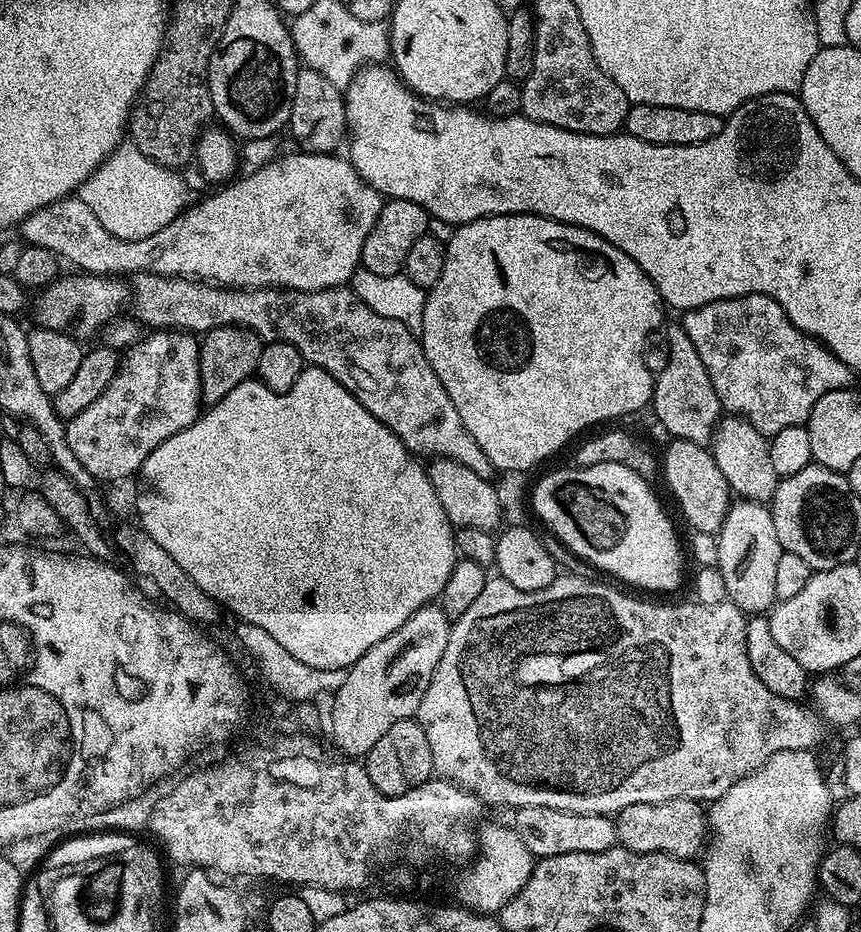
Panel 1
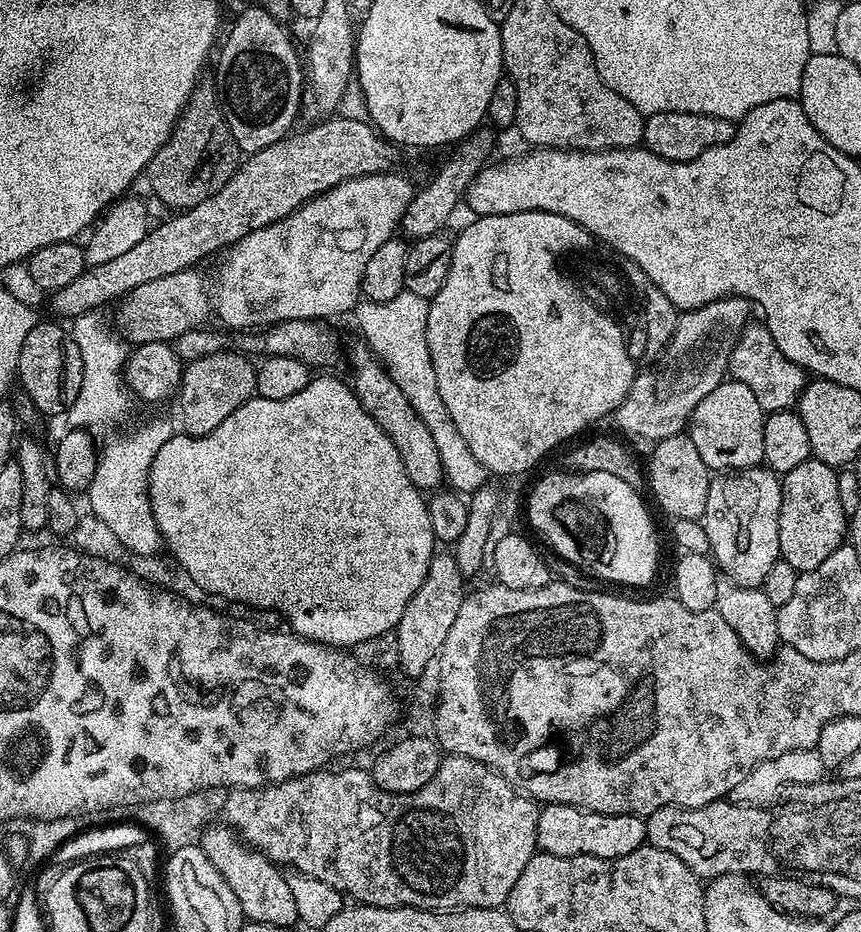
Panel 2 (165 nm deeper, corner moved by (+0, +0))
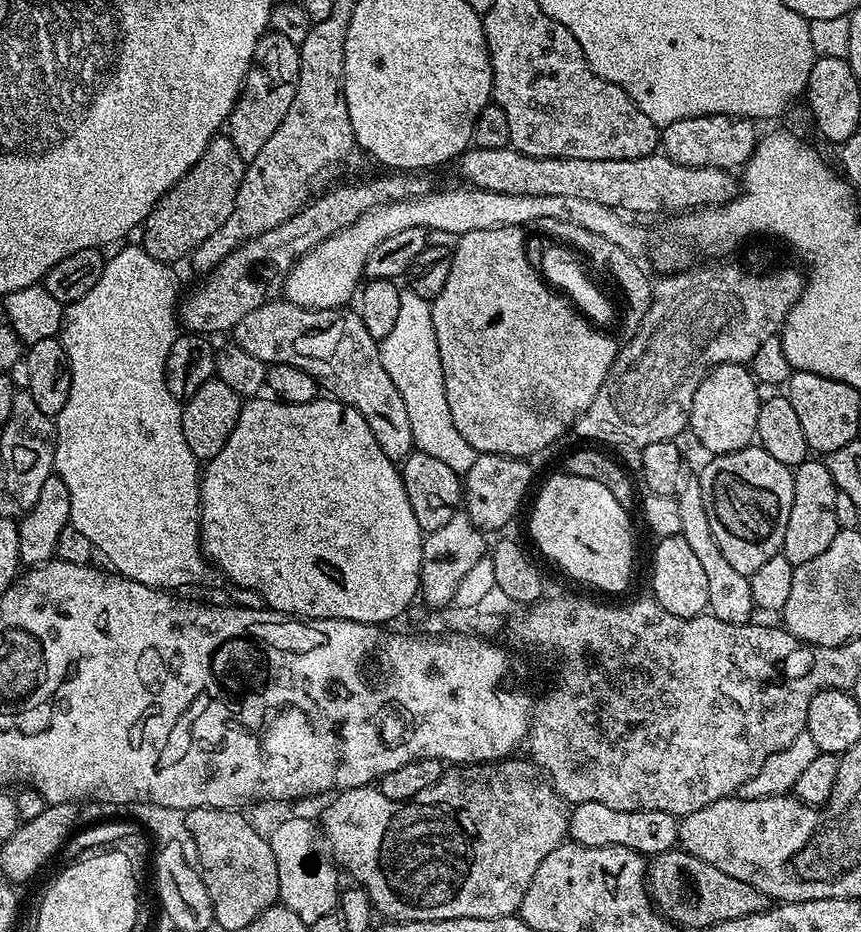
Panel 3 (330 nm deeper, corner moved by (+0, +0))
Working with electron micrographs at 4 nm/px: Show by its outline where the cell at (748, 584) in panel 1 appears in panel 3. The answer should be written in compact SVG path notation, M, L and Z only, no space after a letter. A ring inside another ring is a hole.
M749 446L733 452L722 452L711 457L712 460L700 472L698 483L702 490L702 502L706 502L706 518L710 518L710 530L721 548L726 562L734 566L744 576L751 576L758 566L774 558L784 547L786 518L790 518L790 506L794 502L793 469L777 462L771 454L759 446Z

